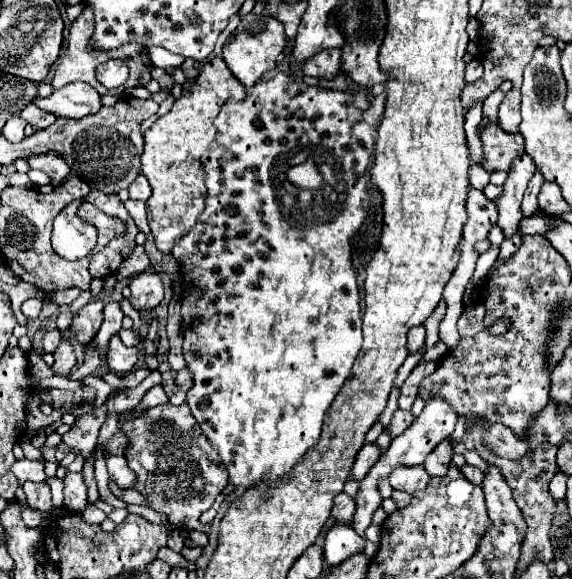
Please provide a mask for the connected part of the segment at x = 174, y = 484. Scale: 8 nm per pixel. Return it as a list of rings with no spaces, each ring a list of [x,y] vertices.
[[[187,402],[175,406],[175,404],[161,404],[155,408],[145,410],[139,418],[127,418],[127,422],[121,424],[121,428],[129,436],[129,448],[125,450],[125,458],[129,468],[137,474],[137,490],[147,498],[149,506],[161,514],[167,516],[171,524],[177,524],[187,530],[201,530],[209,532],[209,524],[199,524],[201,512],[209,510],[215,502],[215,498],[221,494],[221,490],[227,486],[227,472],[219,460],[219,454],[213,446],[207,444],[197,420],[193,418]]]

